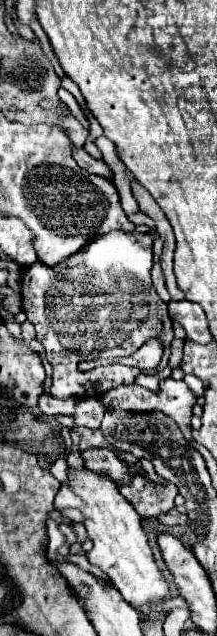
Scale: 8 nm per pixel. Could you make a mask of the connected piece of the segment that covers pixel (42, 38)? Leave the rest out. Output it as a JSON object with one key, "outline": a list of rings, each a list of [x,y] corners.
{"outline":[[[36,18],[34,20],[32,20],[32,24],[30,24],[30,28],[32,29],[34,34],[39,39],[42,50],[43,50],[44,54],[48,57],[48,59],[51,61],[56,74],[60,78],[63,78],[65,76],[65,73],[59,64],[59,61],[51,47],[50,41],[49,41],[46,33],[44,32],[43,28],[41,27],[40,23],[38,22],[38,20]]]}

